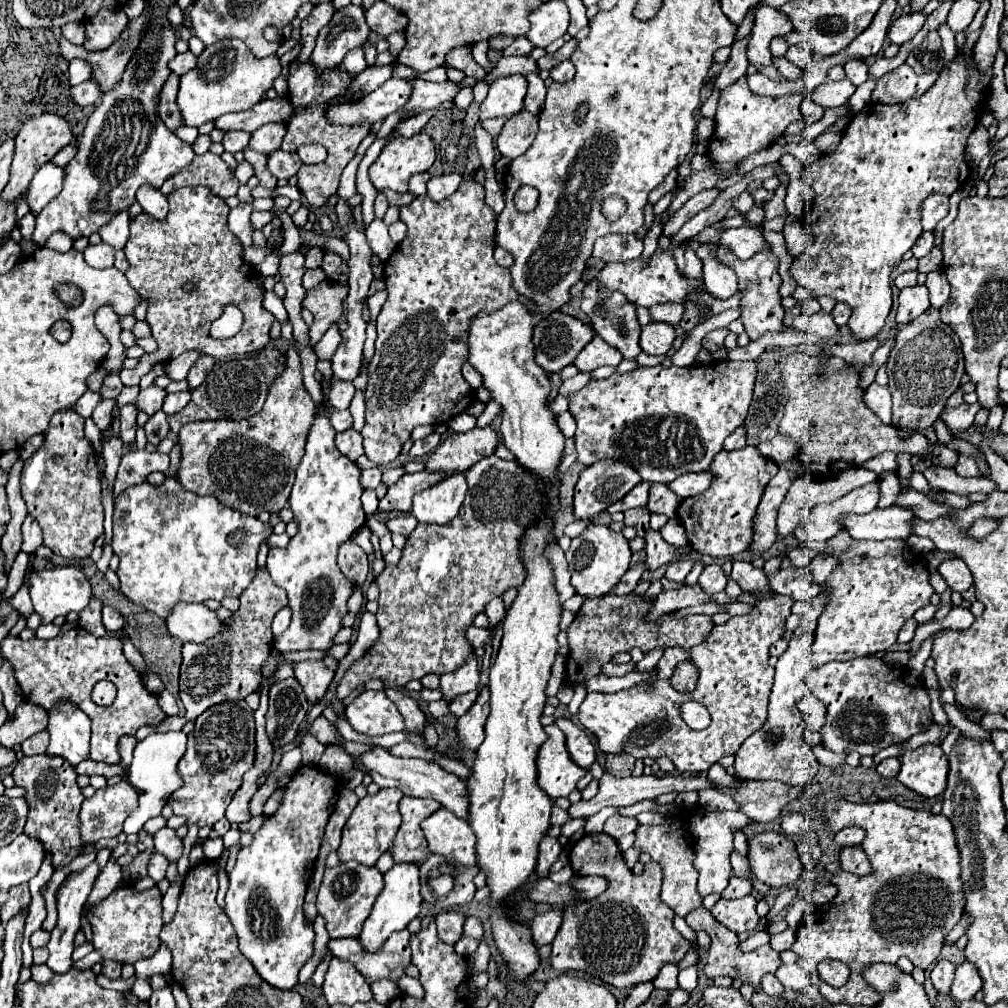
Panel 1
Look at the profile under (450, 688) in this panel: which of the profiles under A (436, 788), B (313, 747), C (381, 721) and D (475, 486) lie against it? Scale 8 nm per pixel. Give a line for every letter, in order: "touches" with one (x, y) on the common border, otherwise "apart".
A: apart
B: apart
C: apart
D: touches (458, 667)

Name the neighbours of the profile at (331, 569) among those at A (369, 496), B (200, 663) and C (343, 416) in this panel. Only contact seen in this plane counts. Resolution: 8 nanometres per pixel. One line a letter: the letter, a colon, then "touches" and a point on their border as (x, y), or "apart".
A: touches (362, 503)
B: touches (277, 584)
C: touches (331, 423)

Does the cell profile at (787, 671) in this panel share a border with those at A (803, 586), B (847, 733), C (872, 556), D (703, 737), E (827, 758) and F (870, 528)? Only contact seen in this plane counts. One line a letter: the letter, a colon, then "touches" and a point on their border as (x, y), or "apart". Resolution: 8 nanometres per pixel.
A: touches (818, 593)
B: touches (805, 682)
C: touches (822, 611)
D: touches (765, 713)
E: touches (815, 756)
F: apart

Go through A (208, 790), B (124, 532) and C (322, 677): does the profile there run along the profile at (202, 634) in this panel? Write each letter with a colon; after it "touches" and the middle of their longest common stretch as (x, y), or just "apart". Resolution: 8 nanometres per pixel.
A: apart
B: touches (182, 602)
C: apart

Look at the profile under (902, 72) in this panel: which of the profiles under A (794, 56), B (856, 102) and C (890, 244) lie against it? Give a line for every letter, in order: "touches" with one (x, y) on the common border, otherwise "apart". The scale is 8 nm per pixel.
A: apart
B: touches (873, 90)
C: touches (907, 99)

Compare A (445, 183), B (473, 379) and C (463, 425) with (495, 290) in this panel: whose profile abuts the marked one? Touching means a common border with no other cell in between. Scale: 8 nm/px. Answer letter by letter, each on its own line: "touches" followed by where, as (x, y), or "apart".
A: touches (446, 197)
B: touches (465, 379)
C: touches (456, 415)

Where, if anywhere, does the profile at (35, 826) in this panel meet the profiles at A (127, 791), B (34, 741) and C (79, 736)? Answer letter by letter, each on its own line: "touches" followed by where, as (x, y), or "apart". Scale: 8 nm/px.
A: touches (80, 823)
B: touches (35, 754)
C: touches (59, 756)

